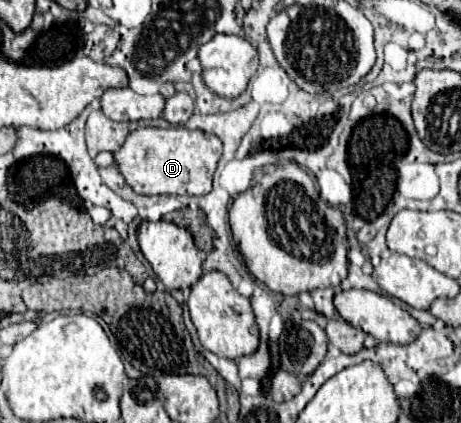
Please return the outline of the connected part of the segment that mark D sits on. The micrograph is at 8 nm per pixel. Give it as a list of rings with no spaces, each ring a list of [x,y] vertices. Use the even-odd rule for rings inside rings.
[[[139,127],[131,131],[125,143],[113,153],[115,163],[125,177],[125,183],[139,195],[205,195],[211,191],[211,179],[223,153],[223,143],[203,131],[191,131],[187,127]]]

